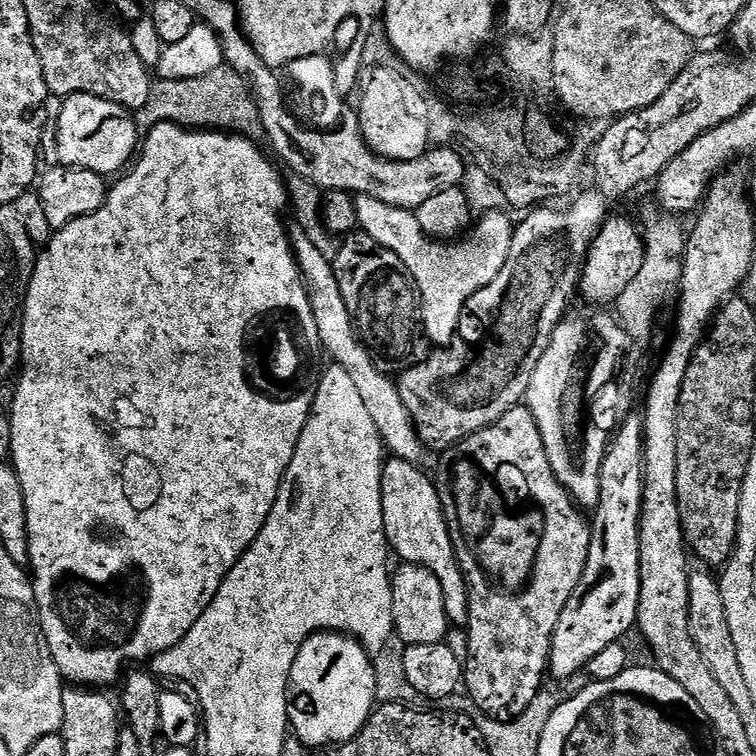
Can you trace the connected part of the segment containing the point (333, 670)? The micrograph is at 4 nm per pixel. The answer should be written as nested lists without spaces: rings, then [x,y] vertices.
[[[316,632],[300,647],[298,650],[298,658],[290,670],[290,678],[288,679],[288,722],[291,731],[294,733],[295,739],[303,742],[305,748],[309,750],[315,750],[315,748],[317,748],[317,750],[323,750],[337,744],[345,744],[346,742],[355,740],[356,735],[366,726],[366,722],[372,716],[377,704],[373,657],[359,642],[352,639],[351,636],[346,636],[343,632]]]

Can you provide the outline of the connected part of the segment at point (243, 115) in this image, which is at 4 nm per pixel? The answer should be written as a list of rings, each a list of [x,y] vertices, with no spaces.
[[[225,64],[202,78],[160,78],[153,81],[146,105],[135,111],[133,120],[137,137],[142,140],[152,132],[154,126],[162,123],[176,124],[193,131],[224,131],[244,136],[253,142],[265,137],[261,115],[258,114],[256,100],[252,97],[247,79]]]

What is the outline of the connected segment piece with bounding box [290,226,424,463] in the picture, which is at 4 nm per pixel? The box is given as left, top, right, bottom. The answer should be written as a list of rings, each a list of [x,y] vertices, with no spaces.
[[[297,226],[291,229],[290,239],[292,252],[300,267],[300,274],[304,277],[304,288],[308,292],[306,308],[312,313],[314,326],[318,326],[321,349],[331,363],[342,366],[342,370],[350,374],[350,379],[354,381],[354,386],[362,397],[362,403],[366,405],[366,410],[374,421],[374,426],[378,426],[380,441],[383,442],[385,449],[395,459],[419,463],[422,460],[424,445],[402,402],[397,381],[393,377],[391,380],[386,373],[380,372],[381,365],[360,339],[356,324],[350,318],[350,310],[346,310],[346,298],[342,298],[342,290],[338,290],[338,278],[334,278],[331,259],[324,257],[322,251],[318,250]]]

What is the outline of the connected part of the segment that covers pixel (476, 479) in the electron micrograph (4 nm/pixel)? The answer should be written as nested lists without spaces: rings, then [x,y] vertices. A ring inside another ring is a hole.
[[[517,406],[510,409],[498,422],[494,422],[488,428],[483,428],[468,436],[460,443],[452,445],[443,453],[440,465],[434,471],[434,483],[440,491],[440,501],[444,509],[444,516],[448,519],[448,529],[452,535],[452,544],[456,548],[456,561],[460,563],[462,574],[468,583],[468,660],[463,661],[464,679],[463,687],[469,700],[473,700],[478,707],[490,718],[495,720],[517,720],[526,709],[535,705],[541,695],[540,687],[544,684],[544,672],[549,671],[548,655],[552,649],[552,635],[558,626],[558,618],[570,602],[570,598],[578,591],[584,580],[586,570],[586,558],[590,550],[590,538],[592,526],[589,517],[574,503],[568,491],[558,482],[554,470],[548,461],[548,455],[542,442],[542,434],[534,422],[532,413],[527,407]]]

